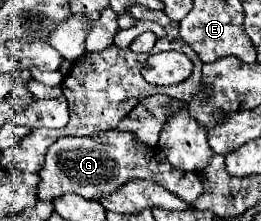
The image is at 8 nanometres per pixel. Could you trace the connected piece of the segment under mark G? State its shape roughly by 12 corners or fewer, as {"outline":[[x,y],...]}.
{"outline":[[104,131],[60,137],[46,151],[38,199],[112,195],[152,179],[192,205],[196,173],[160,149]]}

